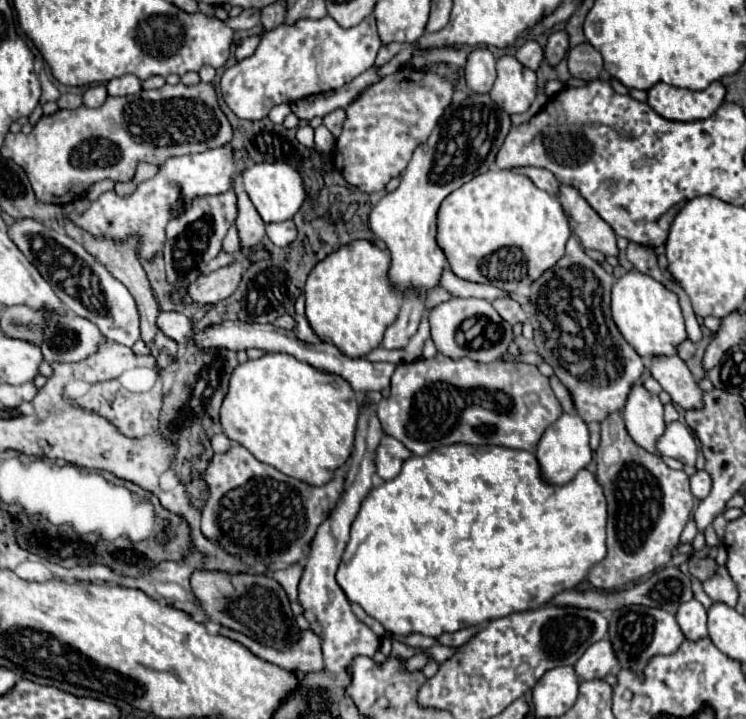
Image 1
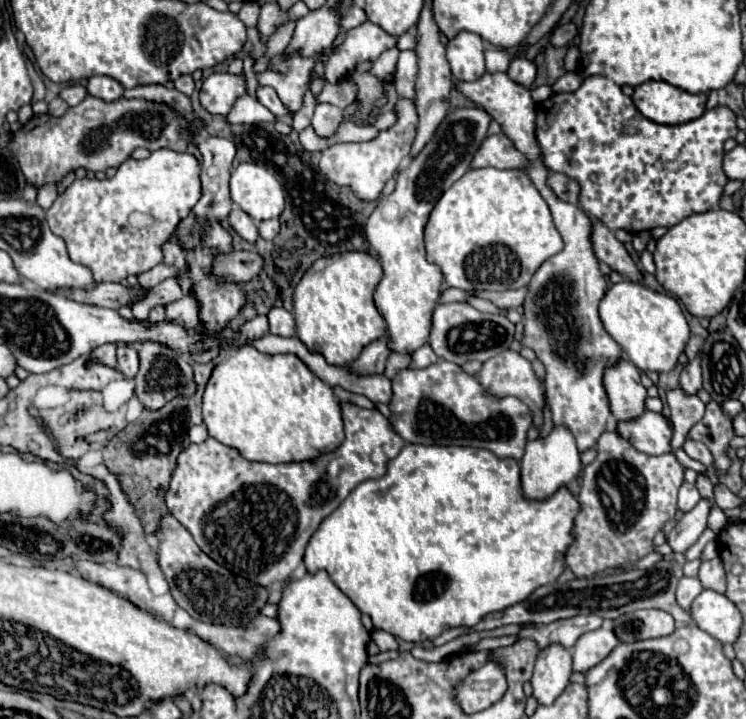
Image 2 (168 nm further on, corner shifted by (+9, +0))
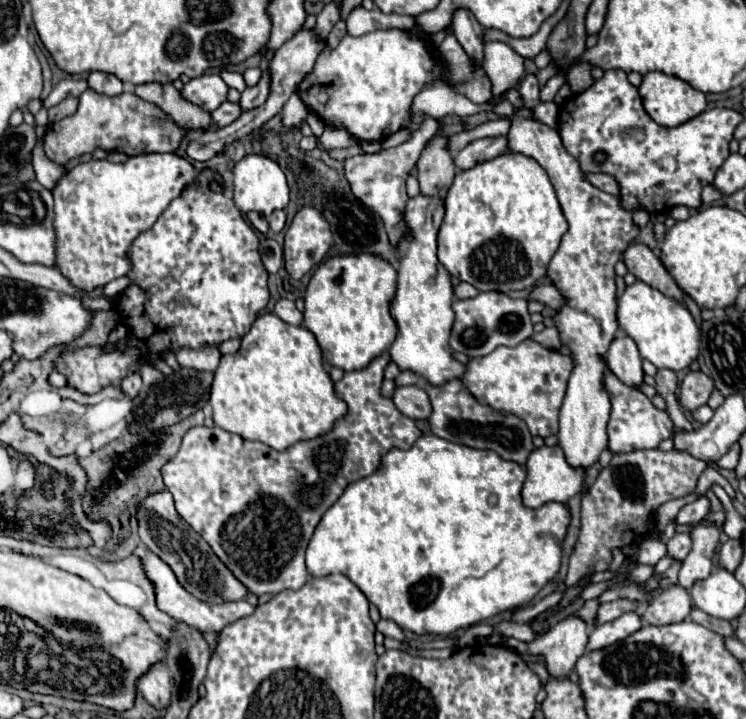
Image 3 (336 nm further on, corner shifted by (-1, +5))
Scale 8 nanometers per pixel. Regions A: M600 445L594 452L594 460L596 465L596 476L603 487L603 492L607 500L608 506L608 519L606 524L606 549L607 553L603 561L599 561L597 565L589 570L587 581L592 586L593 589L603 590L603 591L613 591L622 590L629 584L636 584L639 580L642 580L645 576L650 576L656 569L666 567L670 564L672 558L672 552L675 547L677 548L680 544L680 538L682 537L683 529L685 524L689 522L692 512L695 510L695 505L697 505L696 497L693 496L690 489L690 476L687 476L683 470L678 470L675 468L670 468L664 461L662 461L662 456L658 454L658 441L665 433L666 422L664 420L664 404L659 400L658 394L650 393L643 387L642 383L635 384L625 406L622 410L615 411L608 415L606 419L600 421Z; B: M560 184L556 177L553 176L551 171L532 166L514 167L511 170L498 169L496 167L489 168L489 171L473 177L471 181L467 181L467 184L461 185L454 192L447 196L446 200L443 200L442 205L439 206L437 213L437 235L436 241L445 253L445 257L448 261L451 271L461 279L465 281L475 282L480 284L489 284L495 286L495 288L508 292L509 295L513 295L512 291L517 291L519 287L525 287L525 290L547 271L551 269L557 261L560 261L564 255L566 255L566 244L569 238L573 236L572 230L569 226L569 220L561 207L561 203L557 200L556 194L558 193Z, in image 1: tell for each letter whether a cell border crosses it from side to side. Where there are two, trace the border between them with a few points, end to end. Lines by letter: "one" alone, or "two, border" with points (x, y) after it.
A: two, border (622, 410), (624, 427), (628, 435), (640, 447), (648, 452), (657, 454)
B: two, border (510, 171), (524, 174), (534, 184), (555, 196)

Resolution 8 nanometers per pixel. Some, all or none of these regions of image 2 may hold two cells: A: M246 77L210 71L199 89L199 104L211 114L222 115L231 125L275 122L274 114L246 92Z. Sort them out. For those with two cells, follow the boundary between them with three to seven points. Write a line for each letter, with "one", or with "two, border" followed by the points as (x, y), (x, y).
A: two, border (246, 94), (242, 94), (231, 105), (226, 115)

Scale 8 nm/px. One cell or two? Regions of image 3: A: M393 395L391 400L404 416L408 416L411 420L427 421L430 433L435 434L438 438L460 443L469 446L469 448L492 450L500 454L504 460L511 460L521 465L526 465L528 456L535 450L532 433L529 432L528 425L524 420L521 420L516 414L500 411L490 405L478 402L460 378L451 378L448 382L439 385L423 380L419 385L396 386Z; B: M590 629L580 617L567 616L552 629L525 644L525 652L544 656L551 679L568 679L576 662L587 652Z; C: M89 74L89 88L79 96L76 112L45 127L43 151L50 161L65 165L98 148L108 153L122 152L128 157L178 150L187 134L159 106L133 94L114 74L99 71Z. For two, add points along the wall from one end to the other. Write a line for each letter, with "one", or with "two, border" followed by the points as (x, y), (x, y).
A: two, border (420, 384), (430, 404), (430, 415), (427, 420)
B: one
C: two, border (89, 87), (107, 95), (117, 95), (127, 89)

